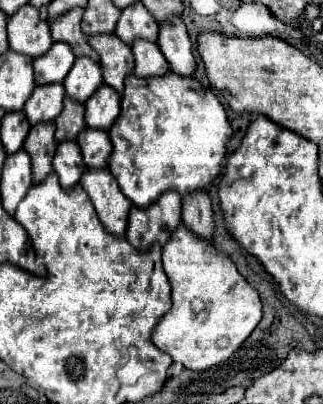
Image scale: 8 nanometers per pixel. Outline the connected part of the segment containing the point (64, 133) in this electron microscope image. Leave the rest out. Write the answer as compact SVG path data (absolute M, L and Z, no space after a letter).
M64 97L64 109L56 117L56 141L64 139L76 139L78 133L86 127L84 123L84 103L70 101L70 97Z

